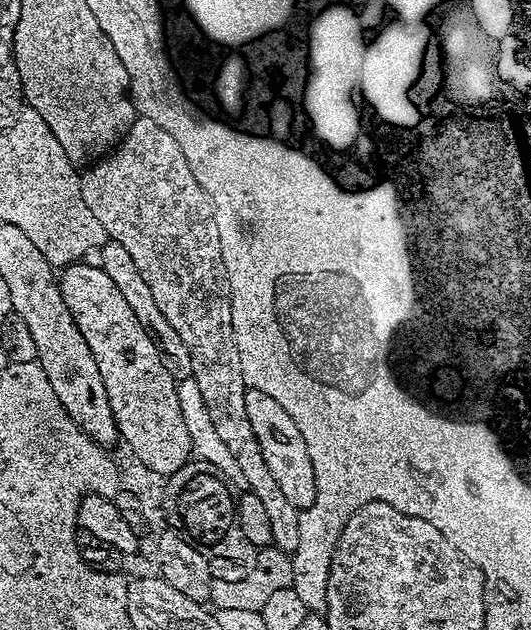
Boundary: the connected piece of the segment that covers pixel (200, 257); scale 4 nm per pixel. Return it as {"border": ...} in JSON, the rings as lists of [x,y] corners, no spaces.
{"border":[[[142,115],[134,119],[124,140],[104,158],[86,167],[79,179],[87,210],[91,210],[93,217],[101,223],[109,240],[119,242],[130,252],[135,266],[139,266],[139,274],[143,274],[143,282],[151,286],[155,306],[159,306],[159,310],[163,310],[163,318],[175,326],[175,334],[187,342],[187,350],[191,350],[192,377],[203,394],[203,404],[207,406],[211,421],[227,450],[235,454],[235,462],[239,462],[241,470],[240,477],[249,483],[246,484],[248,491],[254,492],[263,501],[271,517],[273,544],[288,554],[293,553],[295,546],[299,546],[301,514],[279,491],[263,458],[263,450],[259,450],[259,438],[255,438],[255,430],[251,430],[251,421],[247,418],[243,362],[239,362],[239,346],[235,342],[235,326],[231,318],[231,282],[223,262],[223,246],[219,242],[219,222],[213,199],[203,186],[199,186],[193,167],[187,158],[183,158],[181,144],[175,142],[175,138],[167,134],[159,122],[151,122],[151,118]]]}

